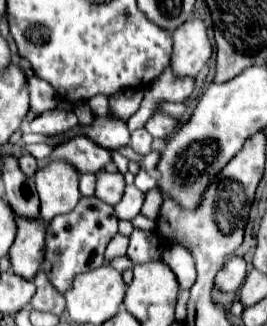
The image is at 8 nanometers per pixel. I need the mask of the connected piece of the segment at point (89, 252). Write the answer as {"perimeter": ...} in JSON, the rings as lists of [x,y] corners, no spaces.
{"perimeter":[[[78,201],[70,217],[56,217],[46,229],[46,257],[44,273],[58,293],[68,293],[72,289],[74,277],[80,273],[94,271],[104,265],[104,251],[110,239],[118,233],[118,217],[114,207],[104,201]]]}

